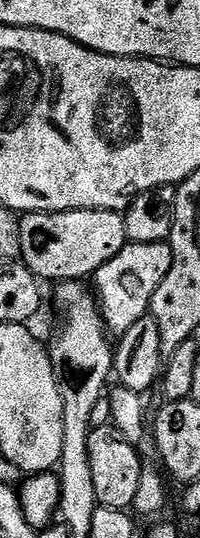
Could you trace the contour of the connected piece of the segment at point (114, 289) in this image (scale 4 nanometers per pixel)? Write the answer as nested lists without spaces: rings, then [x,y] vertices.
[[[132,241],[117,255],[113,255],[113,259],[109,259],[109,263],[105,263],[105,267],[97,270],[93,278],[93,289],[97,294],[97,304],[100,313],[103,314],[103,322],[112,334],[122,335],[125,331],[129,331],[129,327],[137,319],[148,316],[153,291],[157,291],[157,287],[161,287],[161,279],[165,279],[165,275],[169,275],[169,267],[173,267],[173,251],[167,241],[161,243],[137,243]]]

